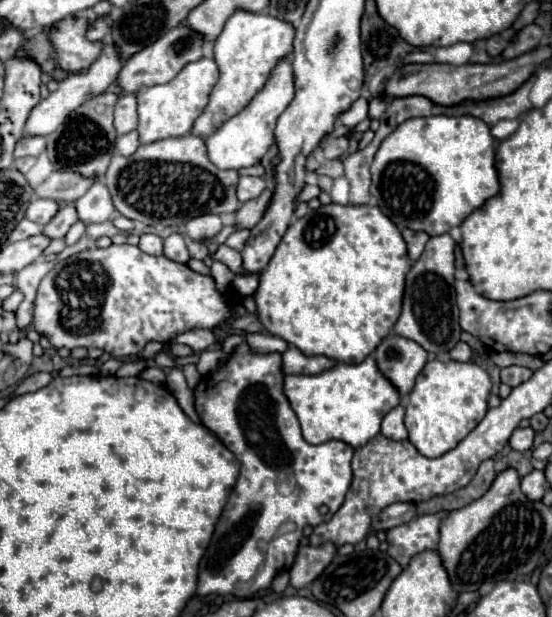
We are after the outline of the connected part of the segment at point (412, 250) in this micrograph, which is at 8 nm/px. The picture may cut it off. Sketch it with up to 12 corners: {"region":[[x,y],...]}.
{"region":[[402,230],[408,256],[416,262],[430,236],[424,232]]}

